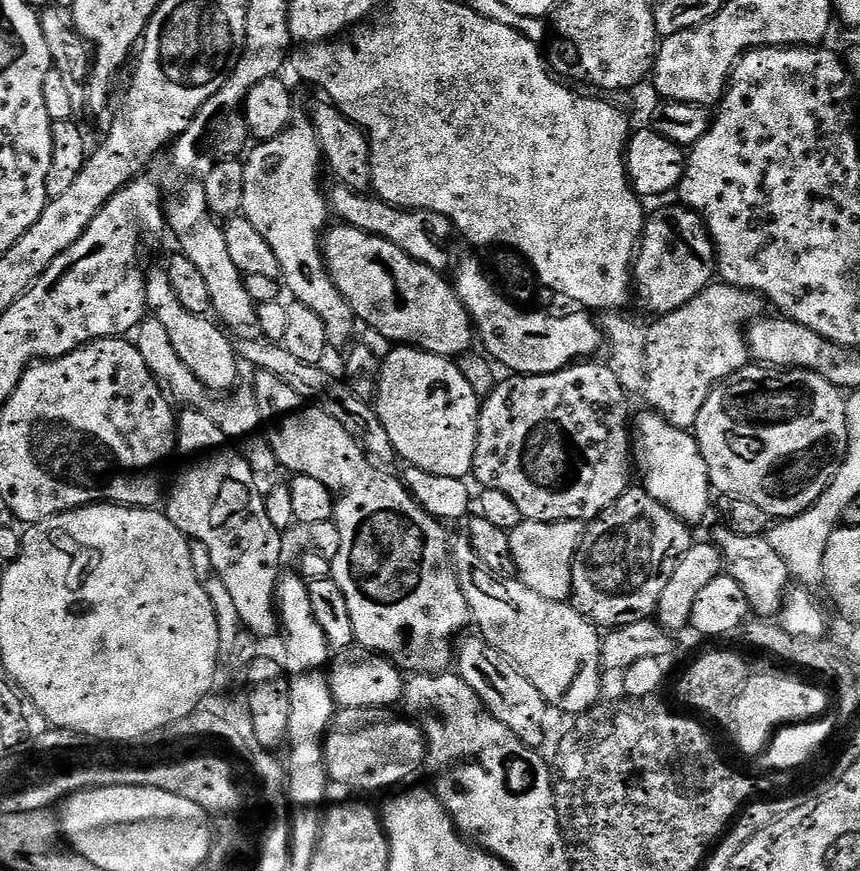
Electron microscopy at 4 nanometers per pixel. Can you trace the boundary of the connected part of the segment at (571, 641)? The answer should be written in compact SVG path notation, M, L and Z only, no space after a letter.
M467 538L453 539L450 555L452 567L456 570L456 581L468 603L468 614L474 628L476 624L475 631L480 639L498 649L522 673L526 682L530 682L530 686L534 686L534 690L542 694L549 709L556 711L557 708L558 711L569 712L576 718L593 708L601 699L601 629L591 624L582 614L578 614L578 610L572 607L571 603L547 600L542 598L542 594L534 594L534 590L521 584L519 579L501 580L499 576L495 576L486 566L486 562L482 562L482 558L474 554L472 543Z

